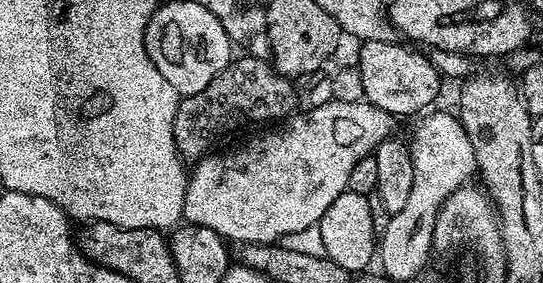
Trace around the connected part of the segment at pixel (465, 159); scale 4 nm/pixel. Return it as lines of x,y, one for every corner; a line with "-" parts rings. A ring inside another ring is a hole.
431,111
415,129
415,138
409,141
411,160
415,163
415,182
411,196
411,237
419,237
419,245
427,241
427,229
435,229
435,220
449,195
476,176
475,148
465,131
463,122
454,112

